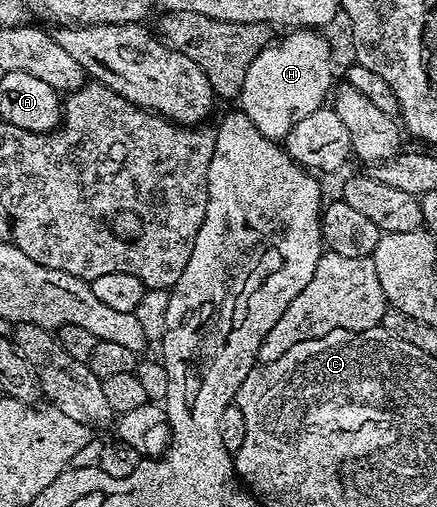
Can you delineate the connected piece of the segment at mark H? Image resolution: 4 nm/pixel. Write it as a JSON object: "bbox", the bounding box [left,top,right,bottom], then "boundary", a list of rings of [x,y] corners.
{"bbox":[237,30,332,142],"boundary":[[[291,30],[284,40],[276,39],[261,49],[257,58],[249,62],[243,88],[237,97],[238,107],[265,134],[276,142],[286,141],[289,130],[313,114],[313,110],[324,107],[332,91],[331,48],[327,40],[315,30]]]}

